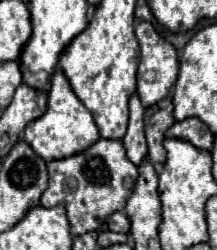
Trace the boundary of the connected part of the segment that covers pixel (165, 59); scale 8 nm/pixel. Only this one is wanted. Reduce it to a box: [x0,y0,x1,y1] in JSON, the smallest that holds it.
[135,22,179,108]

